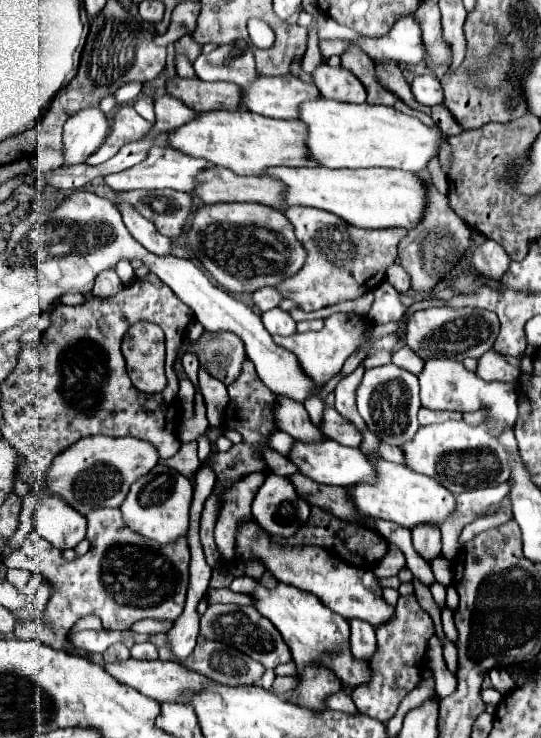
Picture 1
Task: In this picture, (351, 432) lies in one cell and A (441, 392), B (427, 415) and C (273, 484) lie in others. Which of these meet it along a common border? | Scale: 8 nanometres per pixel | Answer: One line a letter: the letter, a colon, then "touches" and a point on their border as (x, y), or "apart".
A: apart
B: apart
C: apart

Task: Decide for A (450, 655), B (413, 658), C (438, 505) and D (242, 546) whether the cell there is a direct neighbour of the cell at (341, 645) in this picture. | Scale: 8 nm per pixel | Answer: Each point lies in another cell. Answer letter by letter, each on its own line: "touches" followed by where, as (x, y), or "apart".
A: apart
B: touches (369, 676)
C: apart
D: touches (317, 599)

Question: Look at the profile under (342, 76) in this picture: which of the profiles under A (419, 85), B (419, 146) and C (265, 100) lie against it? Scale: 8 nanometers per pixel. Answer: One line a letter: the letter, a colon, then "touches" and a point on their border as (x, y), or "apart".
A: apart
B: touches (343, 101)
C: touches (318, 89)

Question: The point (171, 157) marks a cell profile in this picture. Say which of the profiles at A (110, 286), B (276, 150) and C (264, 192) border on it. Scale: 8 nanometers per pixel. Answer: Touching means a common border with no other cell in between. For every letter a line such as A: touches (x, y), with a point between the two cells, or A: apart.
A: apart
B: touches (192, 155)
C: touches (198, 175)

